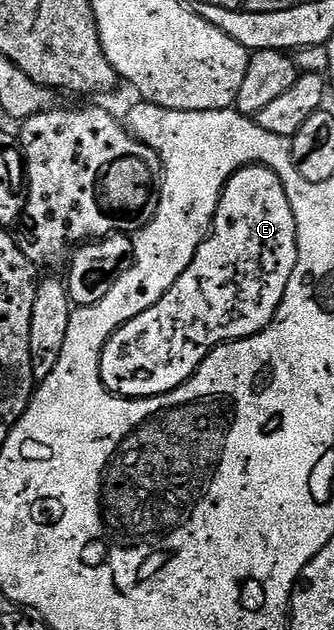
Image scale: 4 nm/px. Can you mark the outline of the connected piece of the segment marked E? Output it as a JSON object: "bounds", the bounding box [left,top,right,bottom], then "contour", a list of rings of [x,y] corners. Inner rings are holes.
{"bounds":[111,166,298,398],"contour":[[[245,166],[239,170],[232,179],[224,185],[224,191],[220,194],[220,203],[216,209],[216,215],[212,221],[212,233],[204,239],[204,242],[196,249],[194,260],[178,276],[178,280],[169,290],[160,297],[157,302],[146,312],[134,316],[134,320],[125,322],[112,334],[111,349],[116,349],[116,359],[112,362],[112,378],[120,382],[118,393],[121,398],[153,398],[159,394],[169,394],[174,388],[178,388],[206,360],[211,350],[224,345],[225,342],[235,342],[237,338],[248,338],[251,334],[258,334],[271,324],[280,309],[280,301],[286,292],[286,284],[290,284],[290,276],[294,272],[294,264],[298,260],[298,248],[296,247],[296,225],[294,224],[294,212],[290,208],[290,200],[286,196],[286,188],[282,188],[282,179],[272,170],[264,166]]]}

